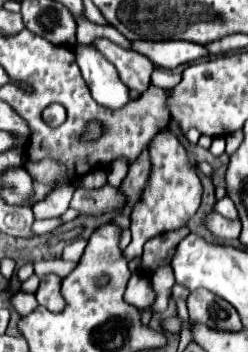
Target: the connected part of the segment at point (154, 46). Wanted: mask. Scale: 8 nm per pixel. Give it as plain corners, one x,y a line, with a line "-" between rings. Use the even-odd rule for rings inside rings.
180,40
132,42
132,46
134,46
136,52
148,56
156,66
168,68
168,70
210,54
206,50
206,46
200,46
200,44
194,44
194,42
180,42

